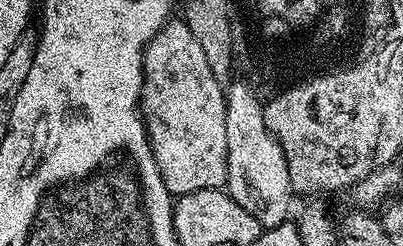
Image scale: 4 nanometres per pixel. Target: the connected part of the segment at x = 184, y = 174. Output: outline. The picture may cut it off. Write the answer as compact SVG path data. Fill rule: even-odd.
M170 19L145 45L145 67L139 111L149 133L149 144L159 166L159 174L174 197L186 196L195 190L224 189L227 184L227 118L226 89L215 78L203 49L185 25L184 19Z

